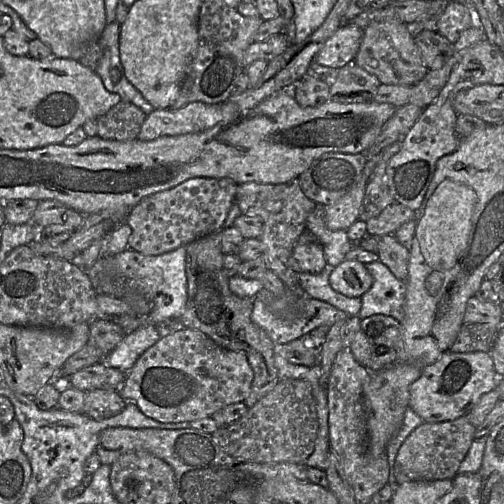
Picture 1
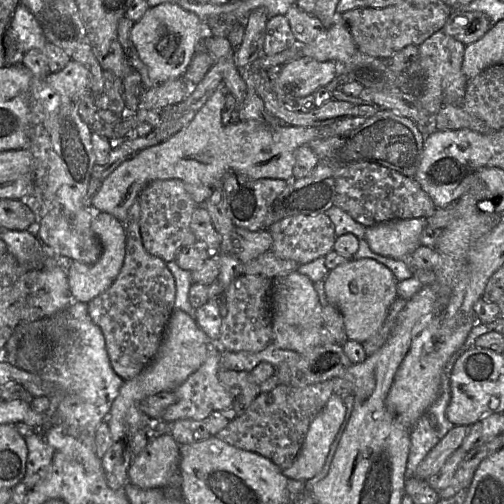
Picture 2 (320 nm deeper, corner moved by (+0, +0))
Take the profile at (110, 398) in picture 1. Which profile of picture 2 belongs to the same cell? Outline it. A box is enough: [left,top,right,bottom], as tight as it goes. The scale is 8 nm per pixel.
[129,433,180,489]

